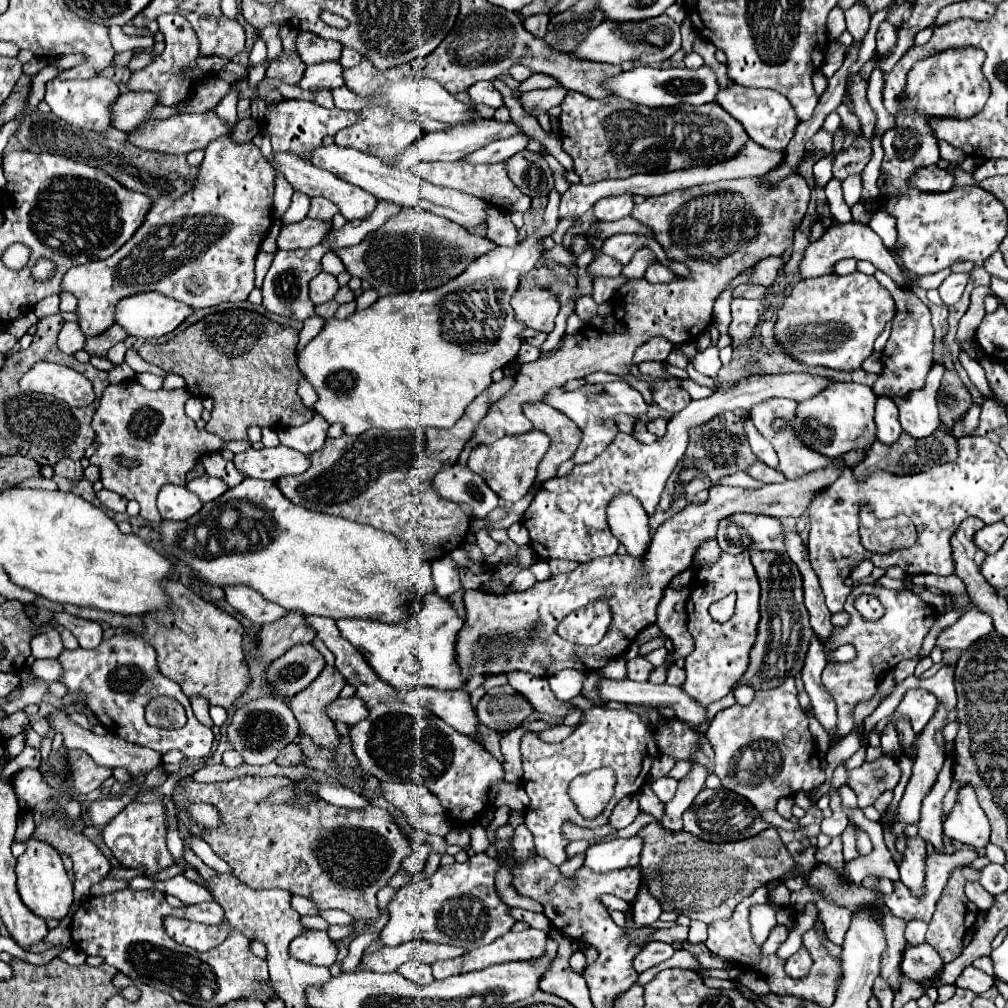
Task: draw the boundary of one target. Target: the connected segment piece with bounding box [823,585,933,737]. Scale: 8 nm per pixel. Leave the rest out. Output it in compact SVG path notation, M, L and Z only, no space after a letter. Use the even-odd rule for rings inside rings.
M857 585L853 587L851 595L847 597L845 611L851 615L851 621L847 627L835 627L831 637L831 647L839 647L845 643L853 643L857 647L857 659L849 663L831 663L823 669L823 685L833 695L837 703L837 733L847 735L853 729L853 709L857 703L873 699L877 691L877 677L883 671L889 671L903 659L913 659L919 655L923 639L927 637L931 625L933 625L933 609L921 601L921 597L913 595L911 591L895 591L885 589L879 585ZM861 593L871 593L879 597L881 605L885 607L885 613L879 621L867 621L855 611L853 599Z

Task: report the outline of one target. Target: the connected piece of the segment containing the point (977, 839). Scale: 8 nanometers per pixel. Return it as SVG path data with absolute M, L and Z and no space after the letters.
M971 785L959 787L955 807L943 819L943 833L953 839L981 849L989 843L989 821L977 803Z

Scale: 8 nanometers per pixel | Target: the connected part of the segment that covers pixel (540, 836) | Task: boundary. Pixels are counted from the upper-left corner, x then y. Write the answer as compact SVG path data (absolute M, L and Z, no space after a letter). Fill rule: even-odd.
M593 707L585 711L581 725L561 743L547 743L539 739L535 731L525 731L521 737L521 757L523 757L523 789L529 795L529 807L525 809L525 825L535 837L535 849L539 857L549 859L553 865L561 865L567 855L561 849L561 821L573 821L581 827L605 825L613 805L627 797L639 793L645 777L649 775L651 761L657 755L657 743L649 725L629 709L605 709ZM599 767L611 767L615 771L615 793L605 807L603 817L585 819L569 797L569 783L583 773Z

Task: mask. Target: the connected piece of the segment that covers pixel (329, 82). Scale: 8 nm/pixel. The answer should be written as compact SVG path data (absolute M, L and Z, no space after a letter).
M327 61L327 63L317 63L309 65L301 83L297 85L299 89L311 89L311 91L321 91L321 89L337 89L343 87L343 65L339 61Z

